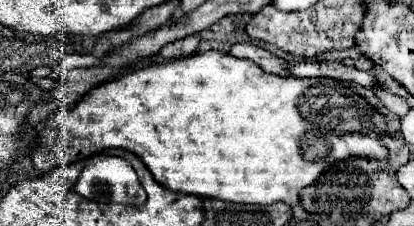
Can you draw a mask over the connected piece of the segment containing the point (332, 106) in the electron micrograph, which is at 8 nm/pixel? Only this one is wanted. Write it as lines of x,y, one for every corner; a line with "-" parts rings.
210,50
174,62
156,62
108,80
84,94
84,100
76,108
58,110
40,130
32,162
38,170
50,172
66,166
74,158
82,160
104,148
126,148
140,156
154,180
168,190
238,204
270,206
274,202
286,202
288,206
296,206
300,204
300,190
316,182
326,166
358,156
386,160
384,134
386,116
344,82
268,74
252,60

